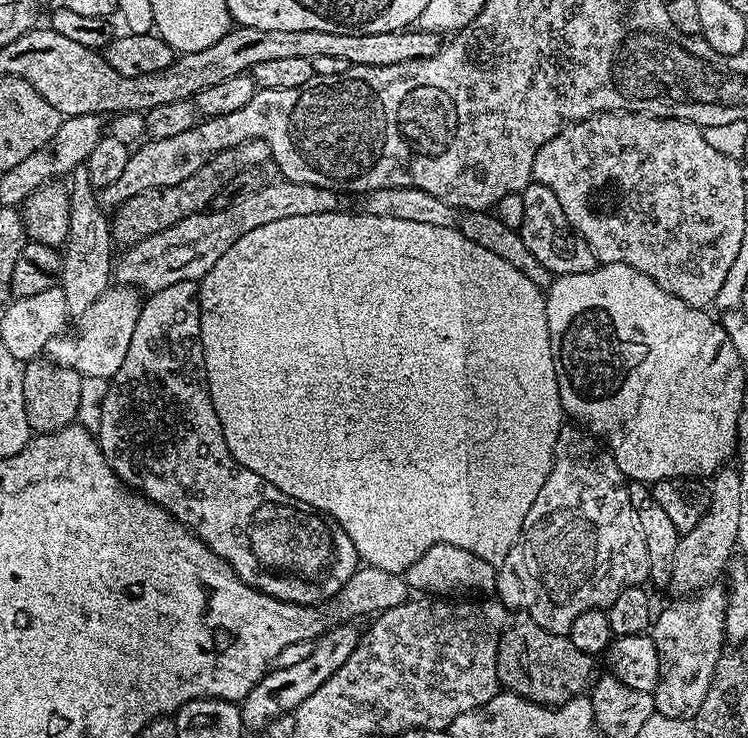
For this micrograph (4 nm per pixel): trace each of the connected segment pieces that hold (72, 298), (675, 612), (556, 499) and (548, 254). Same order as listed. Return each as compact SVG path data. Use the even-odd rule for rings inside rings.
M87 165L76 167L70 174L71 180L72 186L70 184L68 188L70 227L62 248L62 270L59 281L66 297L69 315L79 318L111 285L114 241L109 217L99 202Z
M719 583L701 588L699 592L677 599L677 604L655 613L650 625L650 635L660 659L660 681L652 693L656 712L667 718L695 721L702 702L712 685L712 675L720 657L726 651L726 622L729 593Z
M579 426L561 427L558 438L554 442L554 458L550 474L546 482L542 482L542 490L538 490L538 498L534 498L534 506L530 506L530 514L526 514L526 522L522 522L522 530L514 546L510 546L510 554L506 554L506 558L498 566L496 592L500 603L509 610L525 612L527 616L534 618L534 622L538 622L538 626L542 626L542 630L550 630L554 634L563 636L570 630L578 614L586 614L586 610L595 608L606 610L614 602L614 598L622 594L622 590L643 585L648 580L649 570L650 557L646 555L646 538L642 538L642 526L638 526L638 514L634 514L634 506L630 506L628 484L622 470L618 470L618 462L614 462L612 453L591 432Z
M538 183L527 184L520 193L522 198L522 226L518 229L522 242L530 249L530 254L538 258L538 262L553 277L570 274L586 274L598 266L596 255L590 250L583 236L570 226L570 218L566 218L562 210L562 202L546 186Z

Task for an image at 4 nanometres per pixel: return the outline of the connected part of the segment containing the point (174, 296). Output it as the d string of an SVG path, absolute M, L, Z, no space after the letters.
M197 281L174 282L174 286L166 286L166 290L151 293L143 301L138 326L134 326L134 338L130 338L130 350L126 350L126 359L122 362L121 368L118 369L118 374L114 374L111 380L107 381L105 388L108 389L105 390L104 401L100 404L98 439L102 454L108 465L114 470L120 483L135 490L139 495L145 496L148 500L154 501L158 507L165 508L179 524L186 525L204 545L210 550L214 550L214 554L218 554L218 558L225 560L236 571L236 576L242 578L242 582L246 582L251 588L258 589L270 598L309 606L323 605L323 600L331 601L340 593L342 586L346 586L346 582L350 582L350 578L358 567L358 557L356 547L350 542L346 530L342 530L342 526L338 526L336 520L329 520L324 513L312 508L306 502L298 502L294 498L282 494L282 490L278 490L262 478L258 478L258 474L254 474L254 470L246 470L246 466L242 466L230 454L230 450L226 446L226 438L222 434L222 422L218 422L214 402L208 393L204 351L200 341L200 290Z

